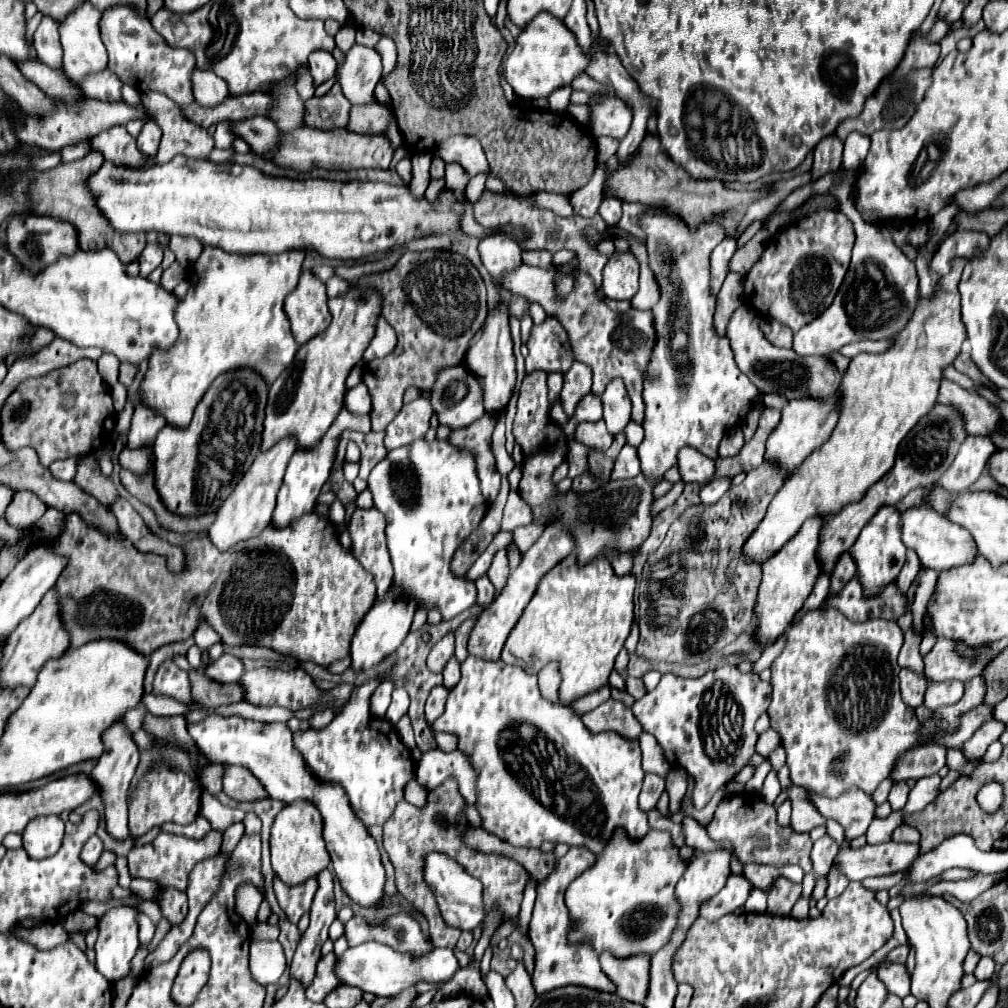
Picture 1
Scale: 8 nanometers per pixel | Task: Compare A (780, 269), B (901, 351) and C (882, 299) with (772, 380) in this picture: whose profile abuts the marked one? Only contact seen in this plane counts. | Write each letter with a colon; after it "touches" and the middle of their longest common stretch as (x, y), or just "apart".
A: touches (754, 307)
B: touches (839, 383)
C: touches (807, 355)

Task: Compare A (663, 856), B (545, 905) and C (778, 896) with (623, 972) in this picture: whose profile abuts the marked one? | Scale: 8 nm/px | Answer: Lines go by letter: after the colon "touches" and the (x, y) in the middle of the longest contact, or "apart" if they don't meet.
A: touches (625, 957)
B: touches (607, 975)
C: apart

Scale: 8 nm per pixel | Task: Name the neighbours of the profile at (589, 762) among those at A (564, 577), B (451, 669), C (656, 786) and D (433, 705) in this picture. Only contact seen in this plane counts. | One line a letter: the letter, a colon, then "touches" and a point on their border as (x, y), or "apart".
A: touches (518, 665)
B: touches (459, 676)
C: touches (638, 796)
D: touches (443, 708)

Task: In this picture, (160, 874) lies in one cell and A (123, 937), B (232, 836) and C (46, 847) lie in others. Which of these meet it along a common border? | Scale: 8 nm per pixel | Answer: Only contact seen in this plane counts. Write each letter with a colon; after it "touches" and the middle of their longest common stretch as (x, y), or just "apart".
A: apart
B: touches (221, 842)
C: apart

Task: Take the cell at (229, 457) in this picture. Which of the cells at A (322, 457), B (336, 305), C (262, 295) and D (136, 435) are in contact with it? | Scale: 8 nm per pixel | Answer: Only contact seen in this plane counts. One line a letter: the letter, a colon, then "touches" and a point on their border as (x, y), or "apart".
A: apart
B: touches (263, 419)
C: touches (210, 386)
D: touches (158, 432)

